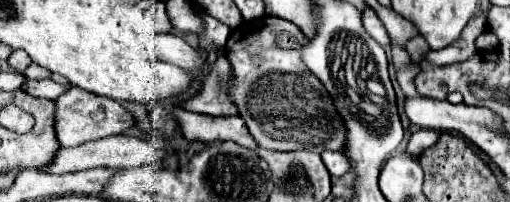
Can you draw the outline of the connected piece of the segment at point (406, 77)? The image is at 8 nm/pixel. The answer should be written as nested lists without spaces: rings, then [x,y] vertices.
[[[418,64],[412,68],[412,70],[398,70],[396,74],[398,74],[398,84],[400,84],[400,88],[402,88],[402,92],[406,94],[406,98],[410,98],[410,96],[418,96],[418,90],[416,90],[416,86],[414,86],[414,78],[416,78],[416,72],[418,72],[420,68],[418,68]]]

